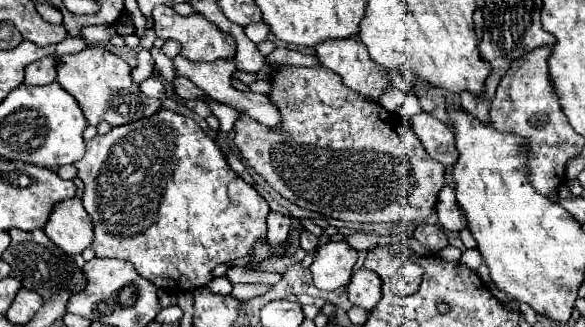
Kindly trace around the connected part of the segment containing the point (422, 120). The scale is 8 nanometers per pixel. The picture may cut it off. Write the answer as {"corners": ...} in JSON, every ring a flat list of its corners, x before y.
{"corners":[[421,112,411,118,411,128,431,158,441,162,443,166,451,166,457,160,453,132,445,122,441,122,433,114]]}

